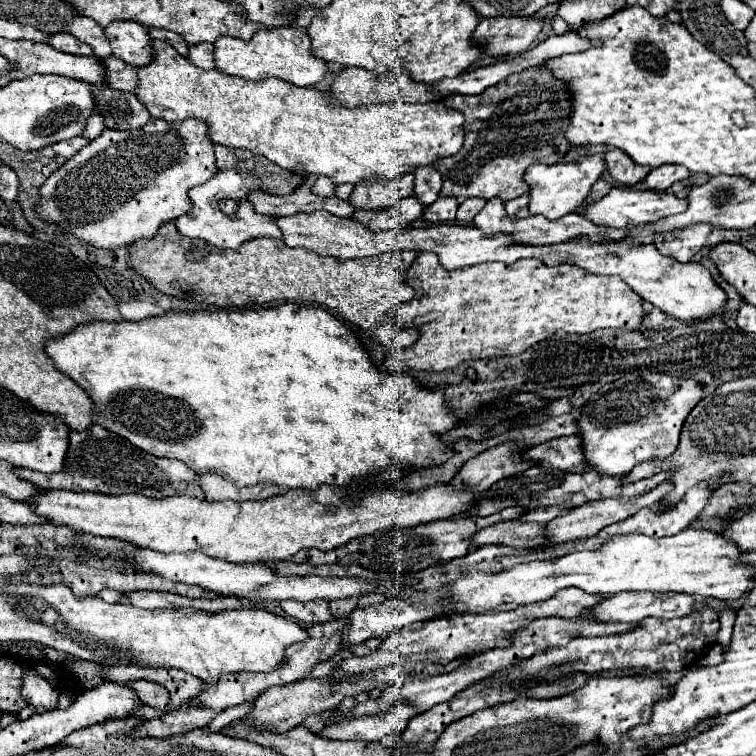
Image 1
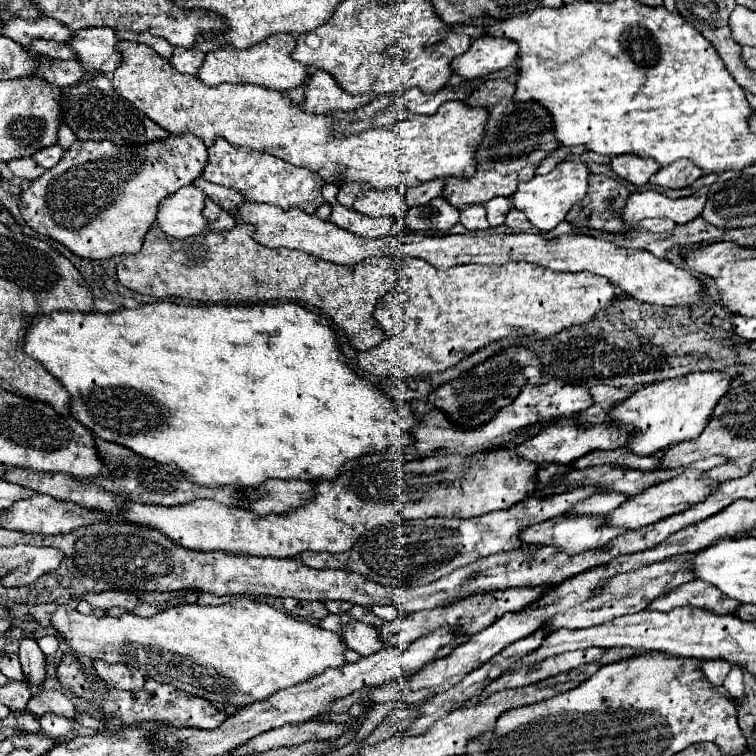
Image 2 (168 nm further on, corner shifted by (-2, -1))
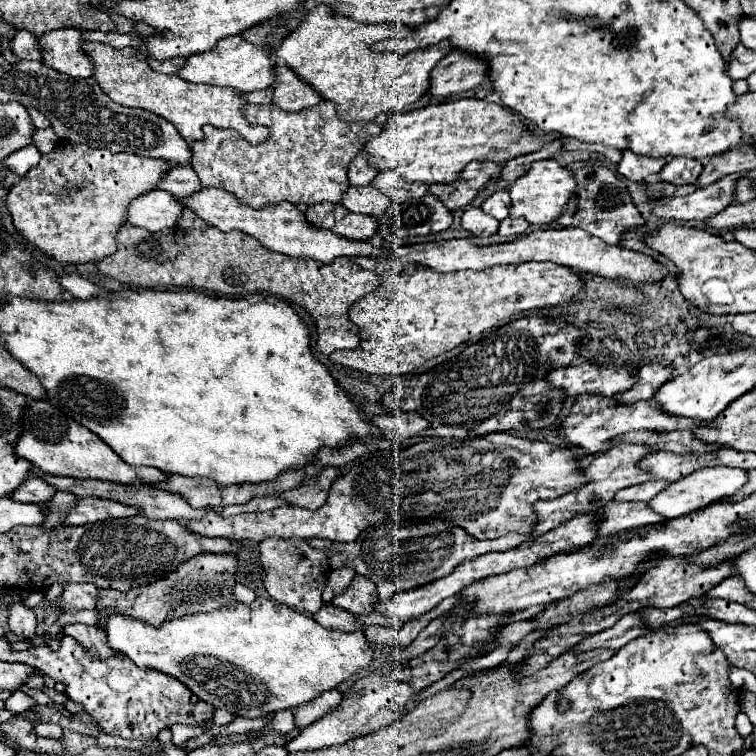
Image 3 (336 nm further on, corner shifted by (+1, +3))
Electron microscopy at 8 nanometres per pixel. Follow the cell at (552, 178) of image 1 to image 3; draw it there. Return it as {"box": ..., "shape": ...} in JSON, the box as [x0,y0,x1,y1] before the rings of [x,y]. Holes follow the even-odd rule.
{"box":[510,159,576,225],"shape":[[[554,159],[536,161],[536,163],[532,163],[532,167],[526,175],[522,175],[520,179],[516,179],[510,185],[510,197],[512,197],[510,217],[526,217],[526,221],[532,225],[554,223],[554,221],[558,221],[568,199],[574,195],[574,189],[576,189],[576,177],[570,169],[562,167]]]}

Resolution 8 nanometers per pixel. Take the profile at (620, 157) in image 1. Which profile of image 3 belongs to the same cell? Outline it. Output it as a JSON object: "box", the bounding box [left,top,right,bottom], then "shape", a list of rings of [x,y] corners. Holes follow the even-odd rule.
{"box":[616,151,666,181],"shape":[[[622,151],[622,159],[616,165],[616,171],[630,181],[642,181],[652,173],[658,173],[664,167],[666,159],[648,159],[632,151]]]}

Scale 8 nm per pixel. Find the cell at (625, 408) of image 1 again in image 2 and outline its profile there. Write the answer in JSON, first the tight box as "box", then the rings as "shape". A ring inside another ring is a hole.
{"box":[609,371,733,455],"shape":[[[705,371],[705,373],[689,373],[677,379],[657,381],[649,387],[639,389],[631,399],[623,401],[621,405],[613,407],[609,413],[609,421],[633,427],[631,441],[627,443],[629,449],[637,455],[661,455],[665,449],[691,441],[703,433],[707,427],[715,405],[719,399],[729,391],[733,377],[727,373]]]}

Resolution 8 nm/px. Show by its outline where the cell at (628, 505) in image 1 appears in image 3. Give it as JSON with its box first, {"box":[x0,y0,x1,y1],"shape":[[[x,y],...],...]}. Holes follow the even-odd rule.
{"box":[646,467,746,521],"shape":[[[706,467],[706,469],[700,469],[700,471],[694,471],[674,483],[670,483],[666,489],[662,489],[656,497],[652,497],[646,505],[658,513],[658,515],[664,515],[668,521],[670,519],[676,519],[676,517],[682,517],[682,515],[688,515],[696,509],[702,509],[722,497],[728,497],[728,495],[734,495],[744,483],[746,483],[746,471],[744,469],[732,469],[732,467]]]}

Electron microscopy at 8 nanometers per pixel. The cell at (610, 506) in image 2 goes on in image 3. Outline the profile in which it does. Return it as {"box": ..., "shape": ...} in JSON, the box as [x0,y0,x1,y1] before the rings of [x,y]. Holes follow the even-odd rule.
{"box":[614,479,668,501],"shape":[[[660,479],[660,481],[648,481],[648,483],[624,487],[614,495],[614,501],[648,501],[648,499],[652,499],[652,495],[660,493],[666,485],[668,485],[668,481]]]}

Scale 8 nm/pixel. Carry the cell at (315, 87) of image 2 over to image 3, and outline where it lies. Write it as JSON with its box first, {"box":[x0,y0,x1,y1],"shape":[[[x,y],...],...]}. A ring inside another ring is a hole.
{"box":[274,65,324,111],"shape":[[[278,65],[276,85],[274,85],[274,103],[284,111],[300,111],[304,107],[312,107],[324,101],[312,85],[298,77],[288,65]]]}

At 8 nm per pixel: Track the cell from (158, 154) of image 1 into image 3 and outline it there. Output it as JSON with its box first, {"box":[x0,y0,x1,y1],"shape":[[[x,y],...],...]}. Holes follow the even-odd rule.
{"box":[6,141,172,263],"shape":[[[60,141],[52,153],[42,155],[40,163],[32,171],[28,171],[28,175],[24,175],[20,183],[16,183],[10,189],[6,205],[12,215],[14,227],[46,255],[66,263],[100,261],[116,253],[118,249],[116,233],[126,223],[128,203],[156,189],[158,183],[170,171],[170,167],[172,165],[166,163],[164,159],[152,159],[130,153],[110,153],[108,149],[92,149],[88,145],[80,147],[74,143]]]}

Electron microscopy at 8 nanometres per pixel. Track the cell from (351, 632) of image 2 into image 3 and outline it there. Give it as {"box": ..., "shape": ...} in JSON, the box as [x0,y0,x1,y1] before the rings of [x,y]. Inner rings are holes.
{"box":[314,605,364,633],"shape":[[[324,605],[316,615],[314,615],[316,621],[320,621],[322,627],[328,627],[328,629],[338,629],[338,631],[346,631],[346,633],[352,633],[352,631],[362,631],[364,625],[348,611],[344,609],[338,609],[338,607],[332,607],[332,605]]]}

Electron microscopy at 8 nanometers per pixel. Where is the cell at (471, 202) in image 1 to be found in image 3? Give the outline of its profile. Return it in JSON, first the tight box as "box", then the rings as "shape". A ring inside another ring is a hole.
{"box":[462,207,498,237],"shape":[[[468,207],[462,215],[462,227],[478,237],[488,237],[498,231],[498,221],[486,215],[480,207]]]}

